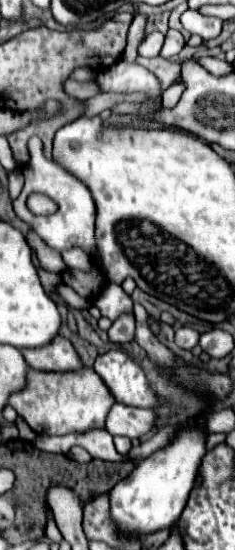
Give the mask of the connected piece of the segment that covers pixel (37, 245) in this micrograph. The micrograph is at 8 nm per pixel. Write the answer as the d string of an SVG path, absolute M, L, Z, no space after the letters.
M34 231L28 235L28 245L36 249L38 259L40 259L40 265L42 265L44 269L48 269L48 271L52 271L52 273L62 273L62 271L66 269L66 265L64 265L64 261L60 259L60 255L58 255L54 249L50 249L46 243L42 243L42 239L40 239Z

